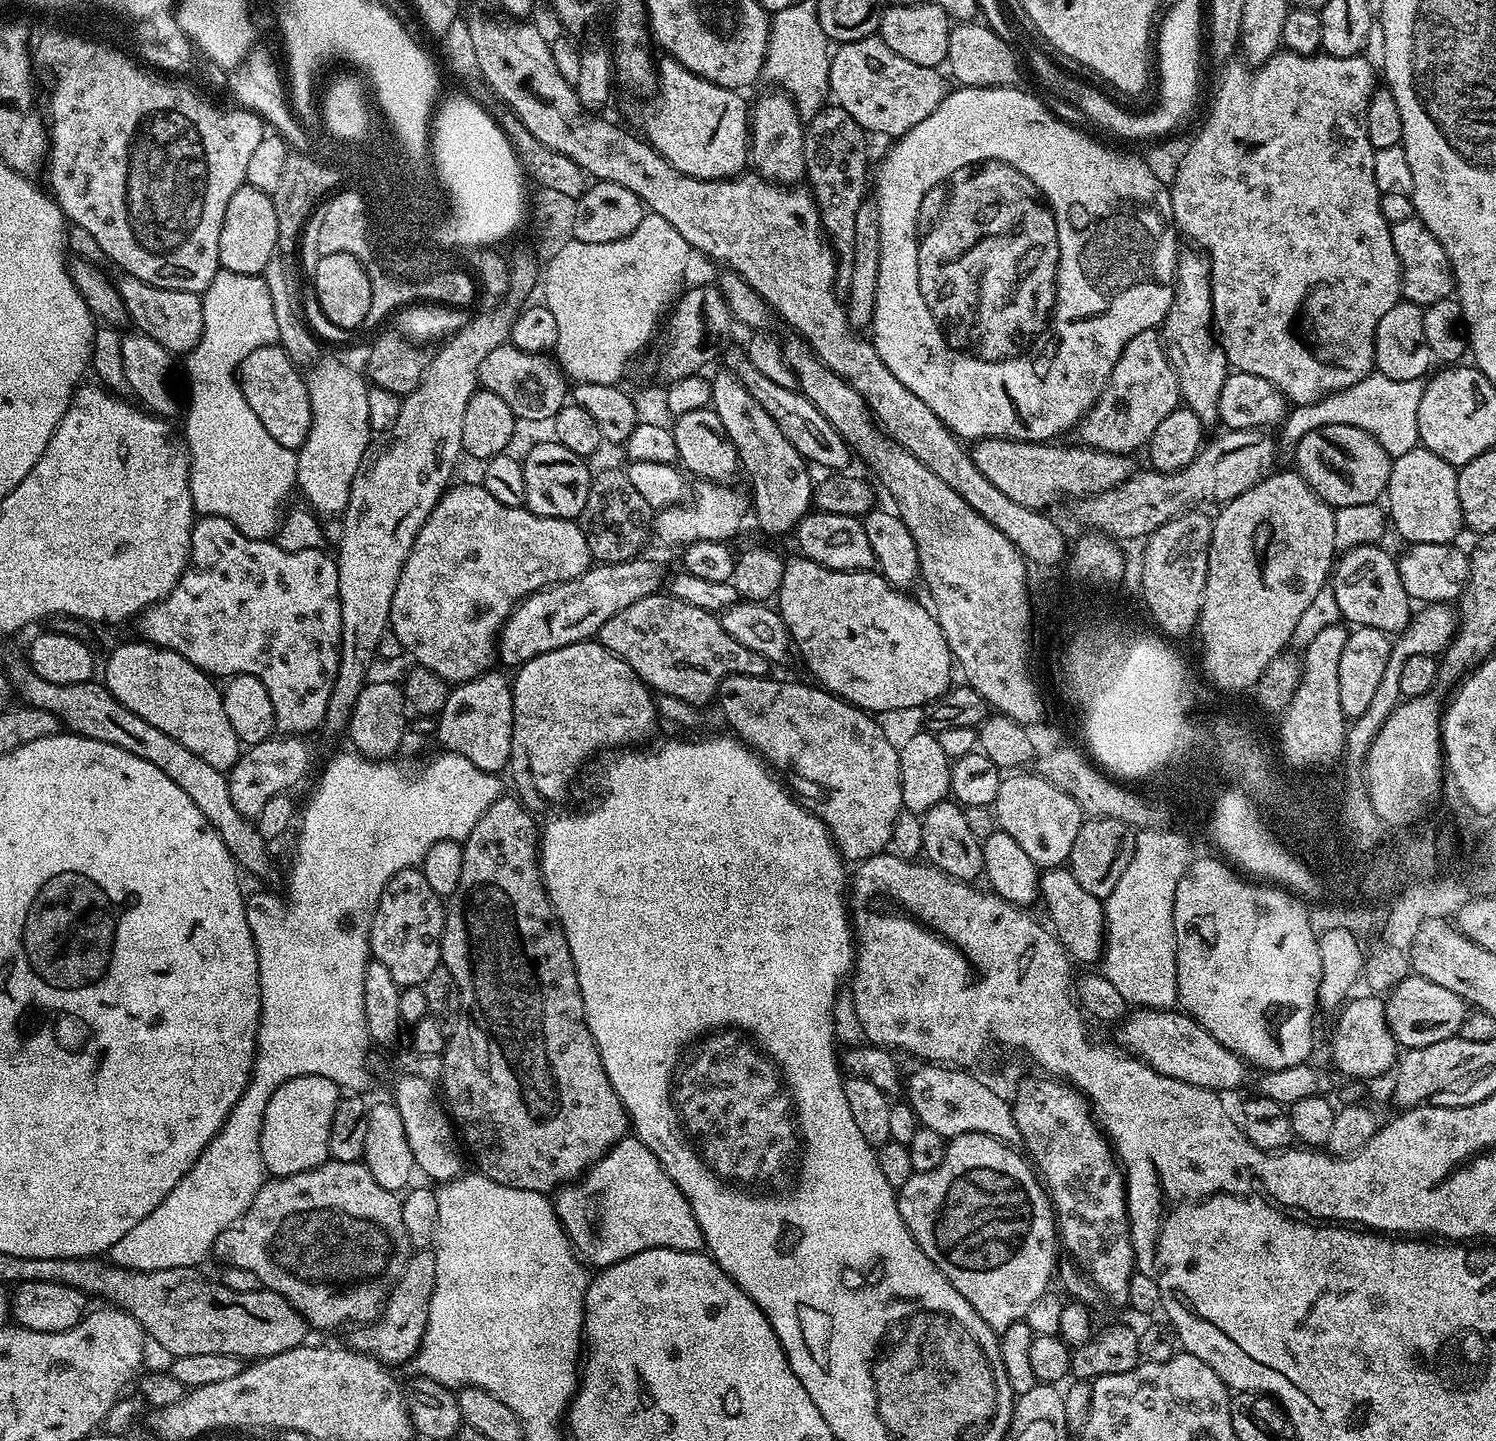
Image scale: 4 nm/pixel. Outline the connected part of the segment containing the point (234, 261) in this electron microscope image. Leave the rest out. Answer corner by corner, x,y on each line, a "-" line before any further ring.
244,183
238,190
234,190
234,198
226,205
226,218
222,222
222,234
218,238
218,258
221,269
234,274
259,276
265,266
277,255
278,249
278,214
274,214
274,202
262,190
254,190
254,186

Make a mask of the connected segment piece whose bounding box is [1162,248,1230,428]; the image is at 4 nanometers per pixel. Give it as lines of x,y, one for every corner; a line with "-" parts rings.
1189,248
1190,250
1181,251
1177,261
1175,296
1171,300
1170,310
1164,319
1162,325
1162,338
1168,349
1168,357
1179,380
1179,388
1181,401
1188,407
1192,413
1198,417
1199,421
1206,428
1212,428
1219,423
1220,411
1218,410
1218,402
1221,400
1222,386
1230,371
1228,359
1225,351
1217,342
1215,331
1212,328
1213,314
1213,290
1211,264
1199,251

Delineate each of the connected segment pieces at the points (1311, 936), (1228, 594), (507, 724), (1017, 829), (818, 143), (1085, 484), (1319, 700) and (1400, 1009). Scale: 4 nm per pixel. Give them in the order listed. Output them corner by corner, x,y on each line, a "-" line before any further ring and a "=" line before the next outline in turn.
1204,856
1193,859
1191,866
1182,874
1182,882
1178,882
1178,890
1174,894
1174,934
1176,935
1176,961
1178,962
1178,1004
1192,1019
1197,1020
1206,1031
1214,1037
1226,1050
1238,1054
1249,1065
1257,1064
1264,1072
1286,1070
1290,1066
1298,1066
1309,1059
1312,1052
1312,1019
1318,1013
1318,997
1320,994
1320,975
1322,974
1322,958
1320,957
1320,941
1313,925
1310,908
1300,896
1288,889
1277,887
1273,883
1257,882
1245,878
1236,868
1223,859
1211,860
=
1276,470
1217,512
1220,513
1212,520
1209,570
1198,632
1204,635
1204,668
1209,678
1228,692
1244,692
1247,688
1248,691
1255,689
1270,662
1289,647
1298,620
1315,595
1329,583
1338,556
1334,536
1335,511
1300,477
1299,472
=
497,670
483,672
449,691
437,719
435,742
446,752
470,758
483,772
503,773
508,767
514,734
514,702
509,677
=
1020,770
1001,779
994,805
996,822
999,831
1010,834
1010,838
1030,854
1037,868
1059,868
1067,865
1070,850
1074,850
1074,838
1078,838
1086,814
1070,794
1058,790
1058,786
1044,776
1029,772
=
825,106
815,112
807,121
804,130
804,175
807,187
816,199
816,209
820,215
820,225
828,237
832,250
838,261
838,272
847,278
852,272
854,262
854,222
858,218
858,210
866,203
864,187
870,184
870,168
868,172
868,140
865,130
846,114
846,110
839,106
=
978,440
971,445
970,455
974,466
986,478
990,478
993,486
998,486
1010,502
1018,502
1018,506
1048,510
1051,504
1059,502
1063,496
1076,496
1075,498
1087,498
1097,496
1111,488
1117,488
1122,482
1126,482
1134,475
1132,468
1133,457
1118,452
1100,452
1096,448
1087,446
1075,446
1076,448
1063,448
1060,442
1033,442
1031,440
=
1343,623
1327,626
1302,652
1301,680
1293,700
1282,713
1280,721
1284,721
1280,724
1280,742
1278,740
1283,759
1288,759
1293,769
1328,768
1341,759
1348,724
1342,710
1342,697
1338,695
1338,662
1348,641
1348,633
1349,629
=
1415,974
1407,975
1391,988
1384,1000
1384,1009
1392,1037
1404,1050
1429,1046
1457,1035
1470,1011
1469,1005
1458,994

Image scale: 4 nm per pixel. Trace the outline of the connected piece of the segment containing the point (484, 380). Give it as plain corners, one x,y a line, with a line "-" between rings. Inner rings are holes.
510,342
499,344
482,358
479,387
490,394
498,394
521,421
552,421
570,396
569,381
551,355
518,350

